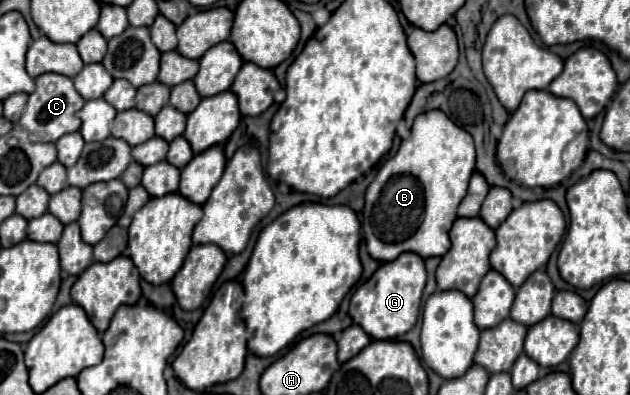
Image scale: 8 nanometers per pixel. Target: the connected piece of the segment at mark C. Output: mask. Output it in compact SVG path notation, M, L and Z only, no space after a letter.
M44 73L36 79L36 89L26 103L26 109L20 117L20 125L28 131L32 143L56 143L62 135L80 129L82 121L78 117L78 111L82 109L82 105L84 101L82 97L78 97L78 91L74 89L70 77L58 73Z

